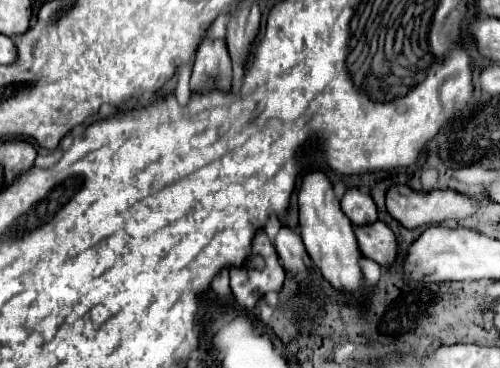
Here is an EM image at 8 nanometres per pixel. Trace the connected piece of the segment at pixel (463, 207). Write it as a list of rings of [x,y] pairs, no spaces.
[[[394,185],[386,193],[386,209],[388,213],[398,219],[404,227],[414,229],[420,225],[436,225],[446,219],[466,219],[478,211],[478,203],[470,197],[464,197],[452,189],[434,189],[430,193],[424,191],[414,191],[406,185]]]

